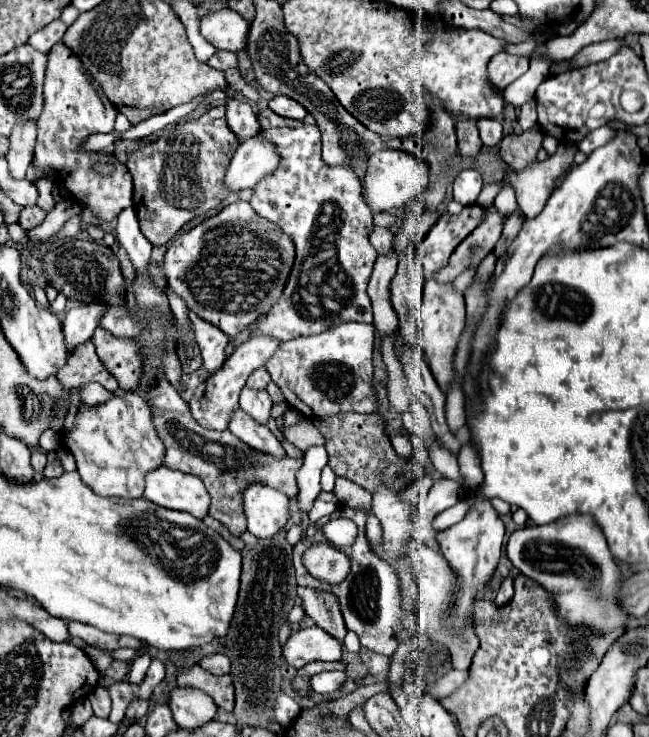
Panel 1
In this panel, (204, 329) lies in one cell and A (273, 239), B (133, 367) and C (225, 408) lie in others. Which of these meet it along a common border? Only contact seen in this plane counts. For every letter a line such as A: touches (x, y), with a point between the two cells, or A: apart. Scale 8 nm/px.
A: touches (211, 324)
B: apart
C: touches (220, 368)

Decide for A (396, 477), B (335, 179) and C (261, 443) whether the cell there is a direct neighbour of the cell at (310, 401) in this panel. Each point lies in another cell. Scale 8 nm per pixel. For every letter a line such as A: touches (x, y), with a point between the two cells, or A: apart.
A: touches (345, 411)
B: touches (326, 328)
C: apart

